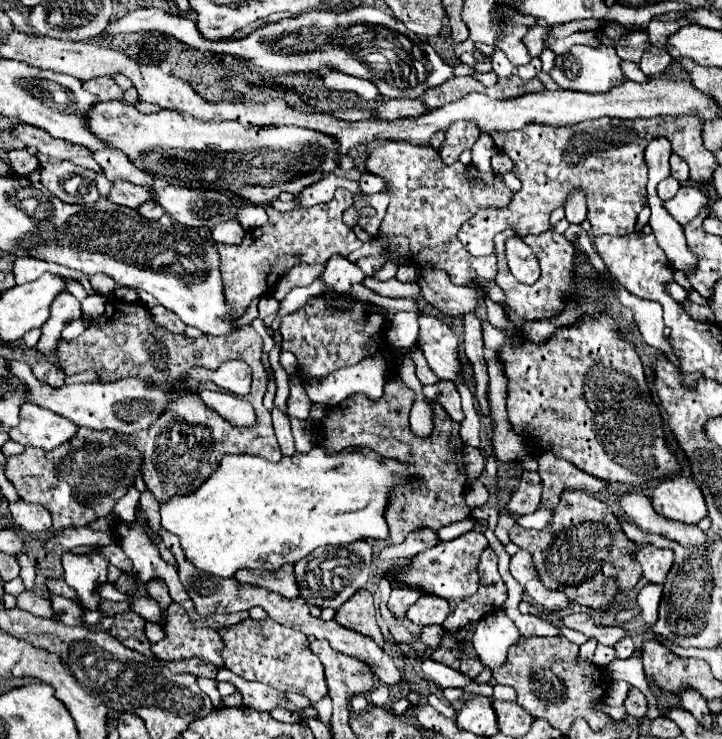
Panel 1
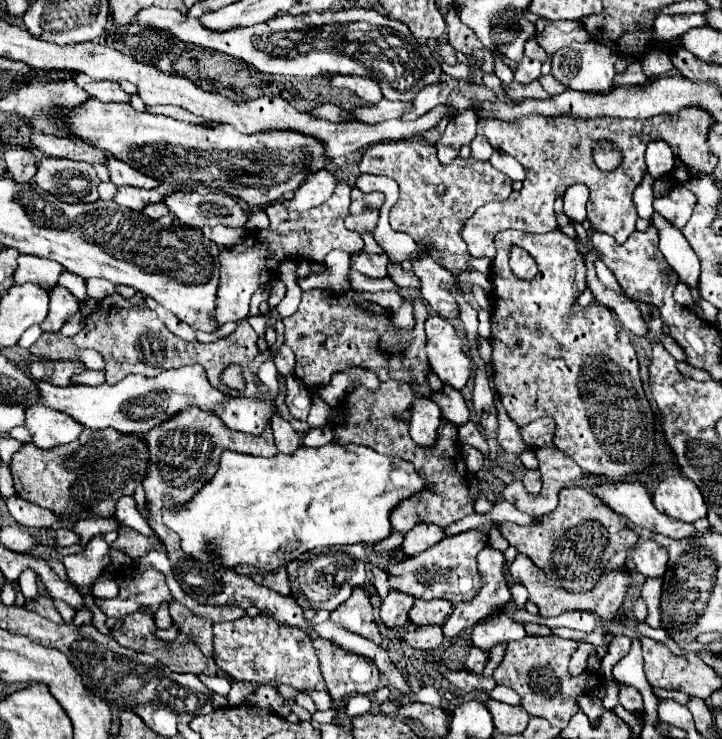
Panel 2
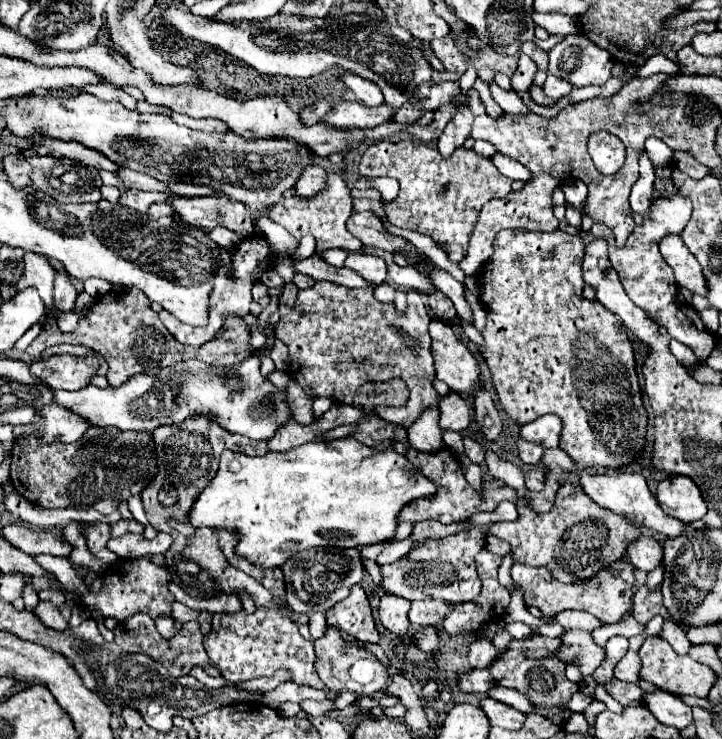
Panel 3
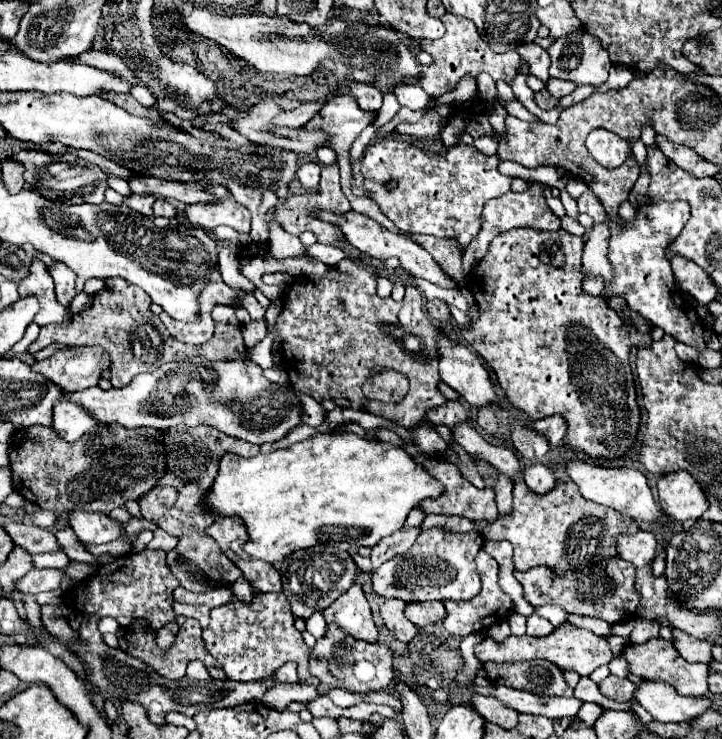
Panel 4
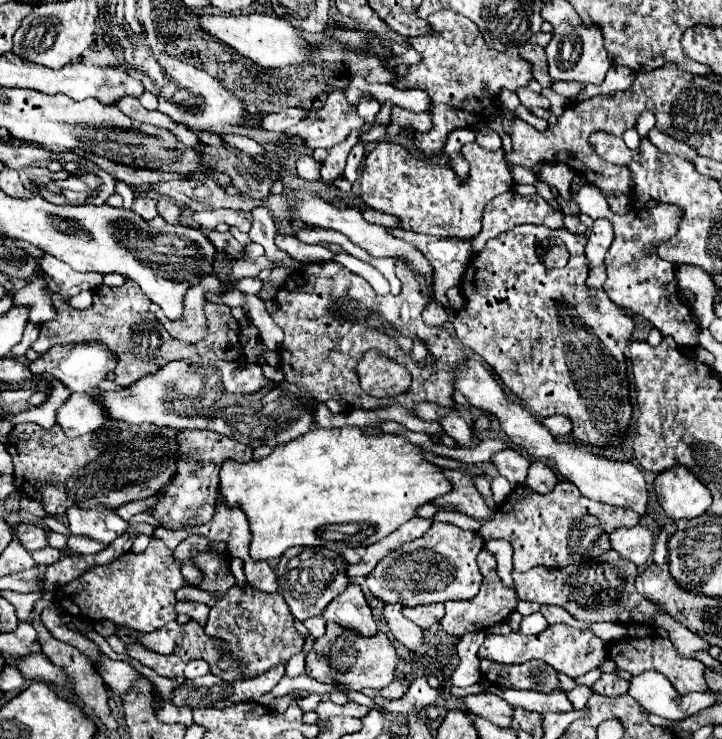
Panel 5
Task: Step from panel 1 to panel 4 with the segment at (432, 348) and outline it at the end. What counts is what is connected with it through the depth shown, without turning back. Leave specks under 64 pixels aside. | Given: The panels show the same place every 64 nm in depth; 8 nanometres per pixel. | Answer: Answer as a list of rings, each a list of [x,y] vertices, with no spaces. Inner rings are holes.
[[[442,330],[438,340],[438,348],[442,348],[440,378],[472,406],[482,406],[486,402],[492,404],[496,400],[496,392],[476,354],[472,354],[468,346],[454,342],[446,330]]]

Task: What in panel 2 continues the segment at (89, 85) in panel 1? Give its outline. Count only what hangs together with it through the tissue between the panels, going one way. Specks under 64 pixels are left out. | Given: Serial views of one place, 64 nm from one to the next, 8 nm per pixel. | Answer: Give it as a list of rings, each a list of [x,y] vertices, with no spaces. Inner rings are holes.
[[[108,80],[88,82],[84,84],[84,90],[102,102],[130,102],[130,94],[126,94],[118,86],[118,82],[108,82]]]

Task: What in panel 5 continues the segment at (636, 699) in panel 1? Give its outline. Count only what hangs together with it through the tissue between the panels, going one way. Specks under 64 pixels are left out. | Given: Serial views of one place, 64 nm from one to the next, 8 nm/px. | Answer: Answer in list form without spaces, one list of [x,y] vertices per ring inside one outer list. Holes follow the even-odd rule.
[[[604,674],[600,680],[592,684],[592,688],[602,696],[622,696],[622,694],[628,694],[630,682],[620,678],[618,674]]]

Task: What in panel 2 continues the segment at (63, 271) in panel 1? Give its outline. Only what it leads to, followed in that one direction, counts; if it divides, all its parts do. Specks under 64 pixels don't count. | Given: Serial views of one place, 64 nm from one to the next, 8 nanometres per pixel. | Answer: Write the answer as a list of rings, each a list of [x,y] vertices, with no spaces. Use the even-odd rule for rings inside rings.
[[[20,256],[18,258],[18,268],[14,272],[14,284],[24,284],[24,282],[36,282],[42,284],[44,288],[52,288],[58,284],[58,278],[66,272],[58,262],[38,258],[38,256]]]

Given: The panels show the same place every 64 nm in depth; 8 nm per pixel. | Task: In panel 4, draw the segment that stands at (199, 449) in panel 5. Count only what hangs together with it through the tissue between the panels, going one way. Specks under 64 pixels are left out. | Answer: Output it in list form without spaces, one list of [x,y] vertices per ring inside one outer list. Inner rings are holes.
[[[204,424],[188,428],[186,434],[178,434],[176,428],[160,430],[160,434],[166,452],[166,472],[162,480],[158,480],[158,484],[146,496],[142,496],[142,500],[138,500],[142,516],[178,538],[178,546],[172,552],[168,552],[166,558],[170,570],[174,572],[182,588],[190,592],[230,588],[242,576],[242,572],[238,572],[238,568],[222,554],[216,540],[206,534],[206,528],[214,520],[212,516],[202,514],[202,496],[210,490],[218,472],[218,462],[224,456],[224,452],[232,452],[242,458],[252,458],[260,452],[260,446],[250,444],[246,440],[230,438],[218,432],[216,428]]]

